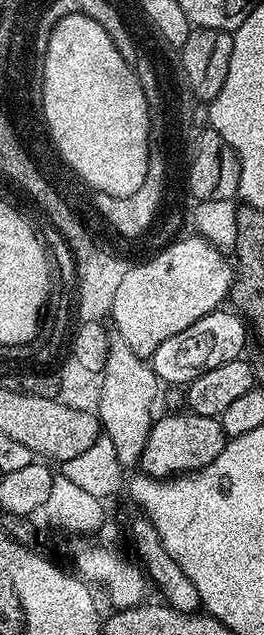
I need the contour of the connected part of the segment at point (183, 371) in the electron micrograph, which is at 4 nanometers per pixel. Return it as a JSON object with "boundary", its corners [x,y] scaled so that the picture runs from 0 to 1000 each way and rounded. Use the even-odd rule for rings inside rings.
{"boundary":[[[856,490],[792,491],[773,501],[727,507],[712,520],[682,520],[682,526],[652,526],[652,532],[591,545],[561,572],[617,606],[712,606],[758,595],[758,589],[818,583],[818,576],[848,576],[848,570],[879,570],[920,559],[917,546],[932,542],[932,529],[939,531],[939,512],[898,490]]]}

